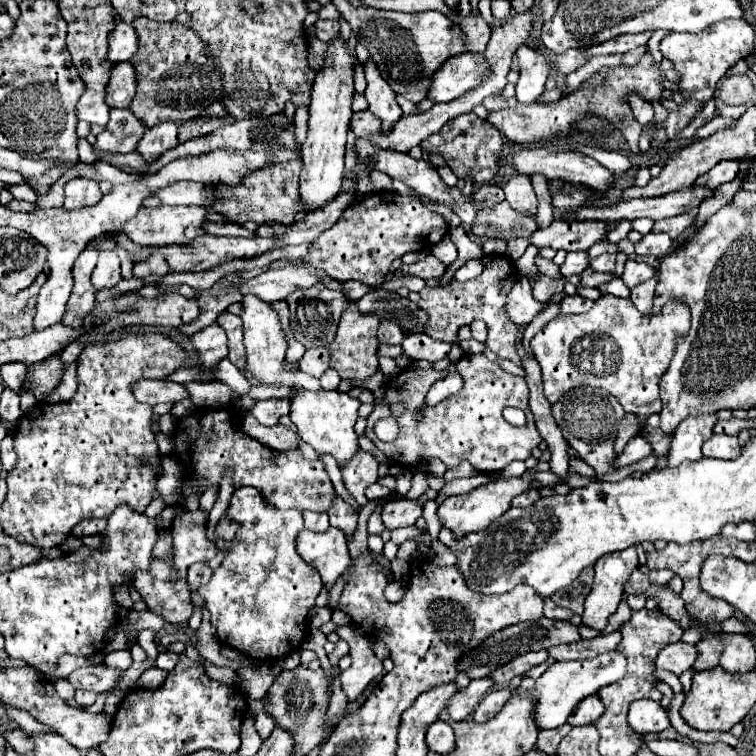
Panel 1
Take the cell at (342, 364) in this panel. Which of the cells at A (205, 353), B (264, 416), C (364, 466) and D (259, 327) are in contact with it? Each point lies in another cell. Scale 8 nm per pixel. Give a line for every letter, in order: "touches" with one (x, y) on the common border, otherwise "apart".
A: apart
B: apart
C: apart
D: apart

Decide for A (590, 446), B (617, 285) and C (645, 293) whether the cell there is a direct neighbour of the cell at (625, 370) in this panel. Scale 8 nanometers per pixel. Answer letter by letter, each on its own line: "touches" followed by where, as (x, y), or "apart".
A: touches (594, 387)
B: touches (616, 295)
C: touches (637, 308)

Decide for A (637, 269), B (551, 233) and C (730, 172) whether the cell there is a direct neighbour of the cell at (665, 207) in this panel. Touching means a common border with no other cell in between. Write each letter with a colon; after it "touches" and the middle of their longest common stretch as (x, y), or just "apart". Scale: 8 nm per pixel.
A: apart
B: touches (591, 219)
C: touches (705, 187)

